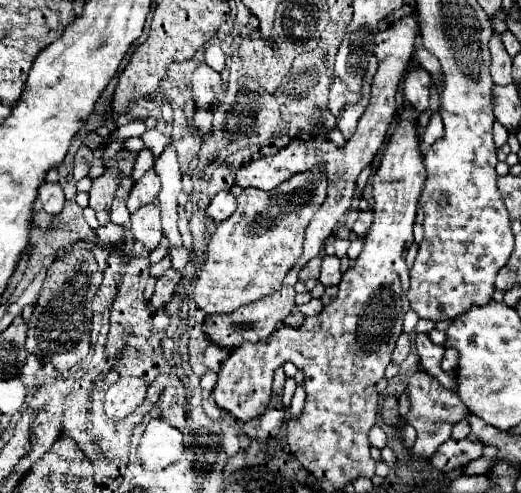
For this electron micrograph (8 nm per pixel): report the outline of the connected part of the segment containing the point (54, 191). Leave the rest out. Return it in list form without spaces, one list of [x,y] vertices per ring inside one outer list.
[[[43,182],[41,188],[39,188],[39,202],[43,204],[43,210],[47,214],[59,214],[63,210],[63,204],[65,204],[65,194],[63,194],[63,188],[55,182]]]

